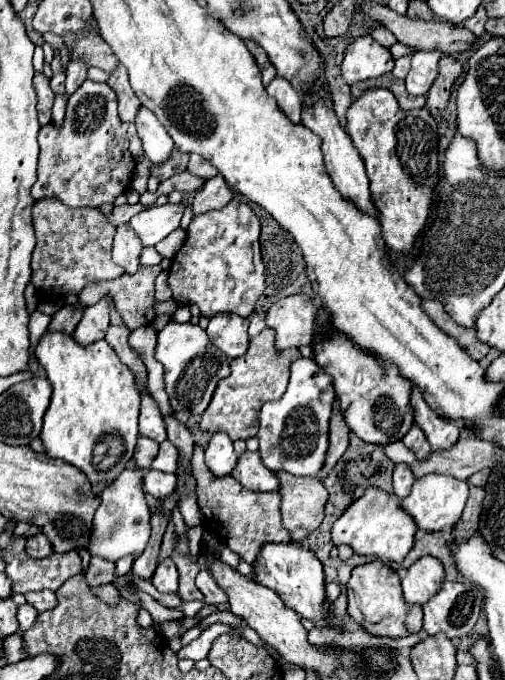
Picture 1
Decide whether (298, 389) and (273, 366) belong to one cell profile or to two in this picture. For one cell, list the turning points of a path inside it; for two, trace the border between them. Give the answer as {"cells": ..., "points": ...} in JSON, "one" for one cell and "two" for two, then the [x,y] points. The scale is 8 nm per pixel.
{"cells":"two","points":[[256,436],[259,431],[259,414],[262,407],[268,401],[282,398],[289,385],[292,363],[295,360],[302,359]]}

